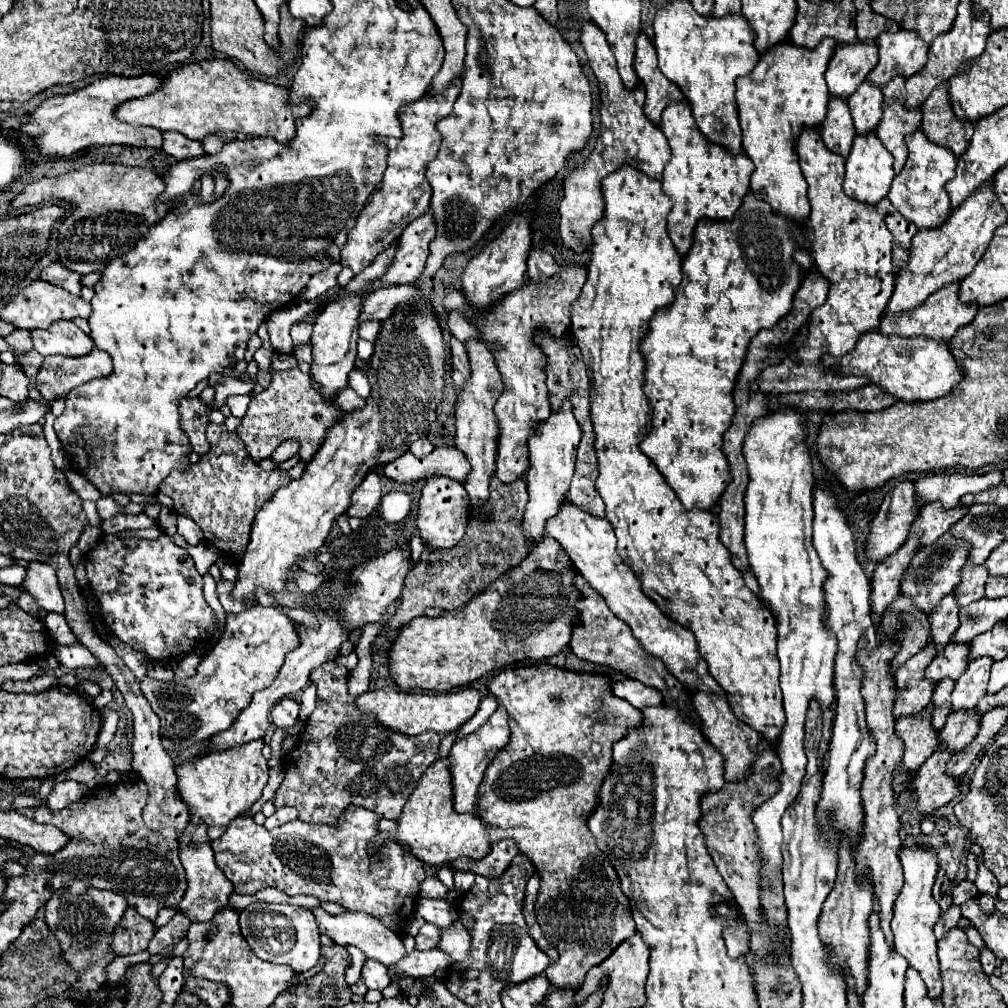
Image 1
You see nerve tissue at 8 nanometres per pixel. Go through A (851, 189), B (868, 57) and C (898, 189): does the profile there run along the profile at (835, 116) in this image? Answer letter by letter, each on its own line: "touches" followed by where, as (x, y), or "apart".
A: touches (851, 146)
B: touches (837, 98)
C: apart

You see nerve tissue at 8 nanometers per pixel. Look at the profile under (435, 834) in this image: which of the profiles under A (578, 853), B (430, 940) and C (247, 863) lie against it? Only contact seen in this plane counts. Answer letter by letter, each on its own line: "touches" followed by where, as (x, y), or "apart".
A: touches (483, 826)
B: apart
C: touches (405, 847)

